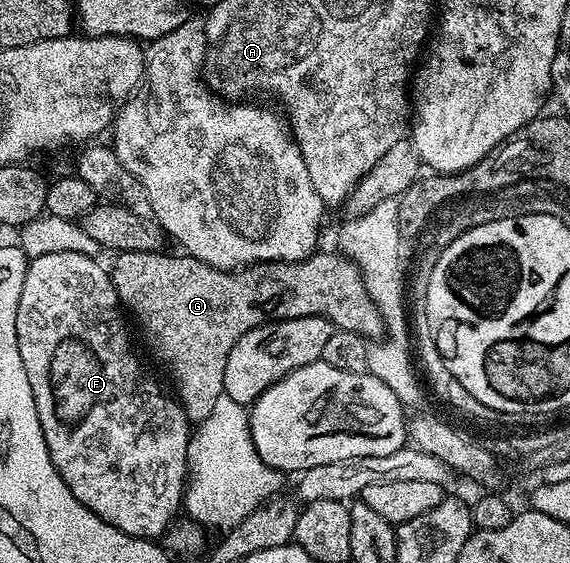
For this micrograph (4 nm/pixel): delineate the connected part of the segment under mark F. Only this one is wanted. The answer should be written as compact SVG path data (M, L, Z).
M46 253L46 257L31 260L26 273L26 281L22 281L22 293L18 301L16 314L16 336L18 337L18 353L22 353L22 365L26 369L26 377L30 377L30 389L34 393L34 405L38 409L38 421L42 425L44 440L50 453L50 461L54 461L54 469L66 481L70 493L93 511L102 521L114 525L114 529L122 529L122 533L133 535L139 539L155 540L168 530L168 524L177 518L182 507L188 478L188 441L190 424L180 400L168 395L144 372L138 356L132 352L132 339L128 336L128 327L124 324L125 312L118 293L112 284L112 276L100 264L99 258L82 253Z

